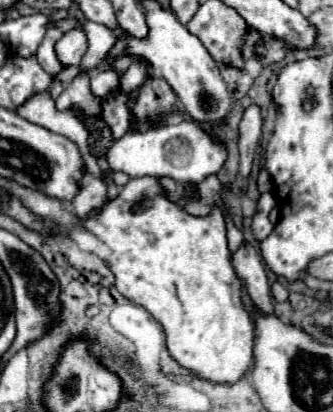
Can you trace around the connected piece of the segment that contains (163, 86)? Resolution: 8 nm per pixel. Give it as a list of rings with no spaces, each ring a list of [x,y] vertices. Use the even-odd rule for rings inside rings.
[[[147,78],[137,98],[127,100],[127,108],[133,116],[131,130],[145,132],[155,126],[157,118],[169,118],[179,112],[179,100],[163,78]]]

